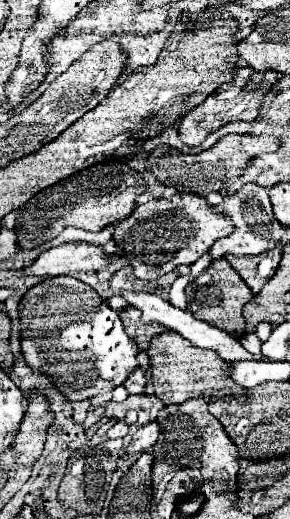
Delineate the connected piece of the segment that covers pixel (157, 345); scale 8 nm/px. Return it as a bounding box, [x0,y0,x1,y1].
[146,330,246,404]

